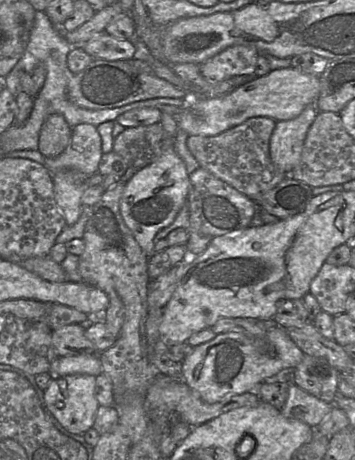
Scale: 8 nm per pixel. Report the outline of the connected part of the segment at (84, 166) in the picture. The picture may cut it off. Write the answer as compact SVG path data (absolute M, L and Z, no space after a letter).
M80 124L72 128L71 141L66 149L56 157L45 158L44 166L52 175L70 171L90 177L98 172L102 155L102 140L97 128Z

